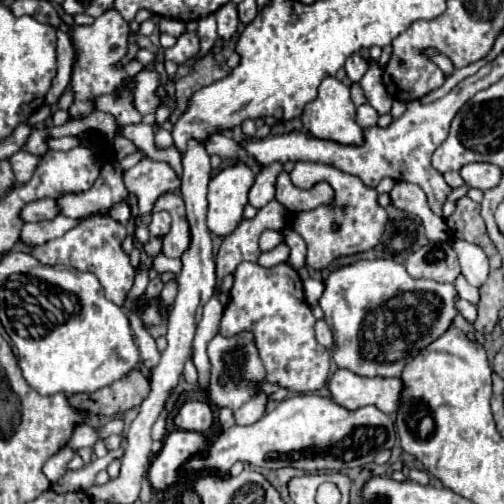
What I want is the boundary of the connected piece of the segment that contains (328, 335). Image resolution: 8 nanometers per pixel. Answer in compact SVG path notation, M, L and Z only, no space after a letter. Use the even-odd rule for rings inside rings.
M318 320L314 328L316 328L316 340L318 340L322 346L332 348L332 332L330 332L330 328L326 326L326 322L324 322L324 320Z

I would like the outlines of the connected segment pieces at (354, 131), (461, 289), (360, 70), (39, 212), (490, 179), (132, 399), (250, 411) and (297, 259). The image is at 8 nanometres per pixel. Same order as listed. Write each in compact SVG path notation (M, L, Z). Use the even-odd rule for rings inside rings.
M326 76L318 88L318 98L304 106L302 122L304 128L316 138L334 140L340 144L362 144L362 128L356 124L354 116L356 116L356 106L350 100L350 90L334 76Z
M462 274L454 280L454 286L456 286L456 292L458 292L464 300L468 300L468 302L472 302L472 304L478 302L478 288L476 288L476 286L470 286Z
M352 54L352 56L346 60L344 70L346 70L346 74L348 74L348 78L350 78L352 82L358 82L358 80L364 76L364 72L368 70L368 64L366 64L366 60L364 60L360 54Z
M42 198L42 200L34 200L34 202L26 204L20 212L20 218L24 222L40 222L40 220L52 220L58 212L60 210L56 206L56 200Z
M466 164L464 168L460 168L460 176L462 180L470 186L470 188L480 188L480 190L488 190L494 188L500 178L502 178L502 170L494 164Z
M138 368L132 370L126 378L110 384L108 388L96 390L92 394L76 394L70 398L70 404L78 410L88 410L92 414L124 414L134 406L140 406L144 396L148 396L150 378L144 376Z
M240 332L236 336L216 334L208 344L208 356L212 364L210 382L206 388L210 402L220 404L220 408L230 408L234 412L236 424L254 424L260 420L266 414L270 396L258 390L264 384L264 364L260 360L252 332Z
M286 226L284 228L284 242L290 248L288 264L294 270L300 270L304 266L304 258L306 258L306 242L304 242L304 238L300 234L296 234L290 226Z

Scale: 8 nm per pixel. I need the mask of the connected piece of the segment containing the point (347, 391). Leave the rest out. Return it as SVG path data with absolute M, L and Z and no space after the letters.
M336 370L328 380L328 390L342 408L356 410L372 404L384 414L392 414L398 408L402 382L400 378L364 378L350 370Z

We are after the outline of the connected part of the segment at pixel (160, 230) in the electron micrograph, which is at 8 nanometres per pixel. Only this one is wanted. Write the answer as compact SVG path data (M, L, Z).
M156 212L152 214L152 222L148 224L152 236L166 236L170 228L170 216L168 212Z

